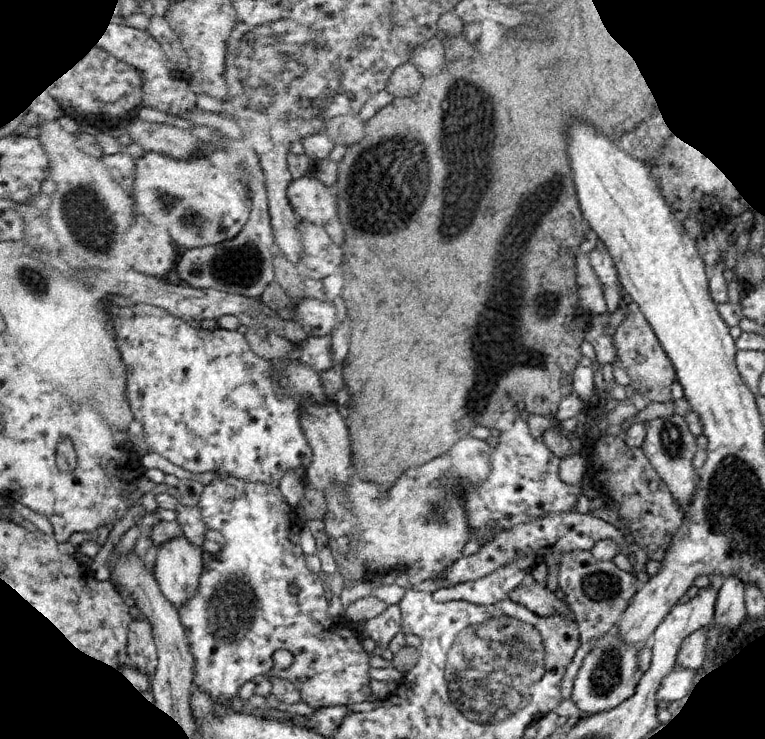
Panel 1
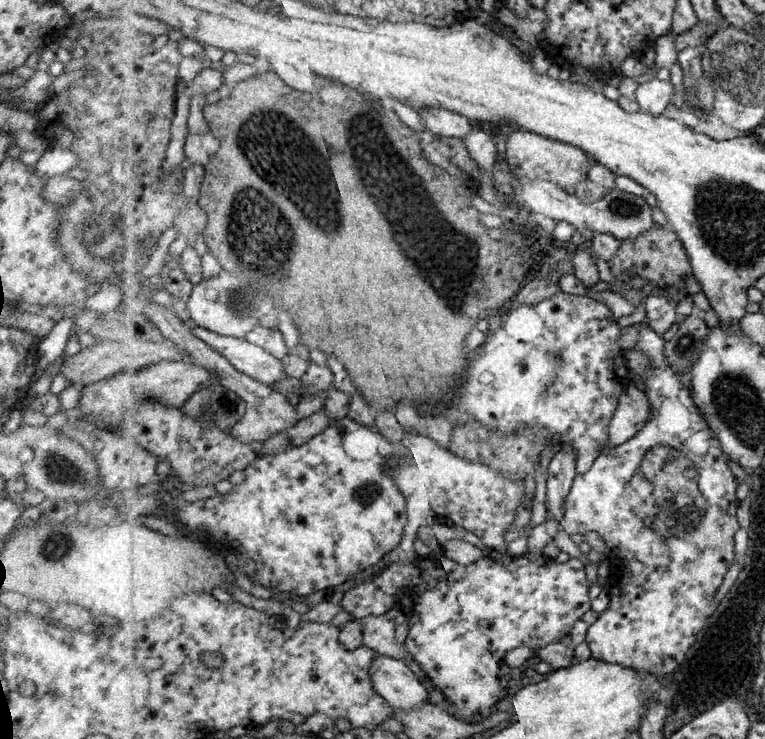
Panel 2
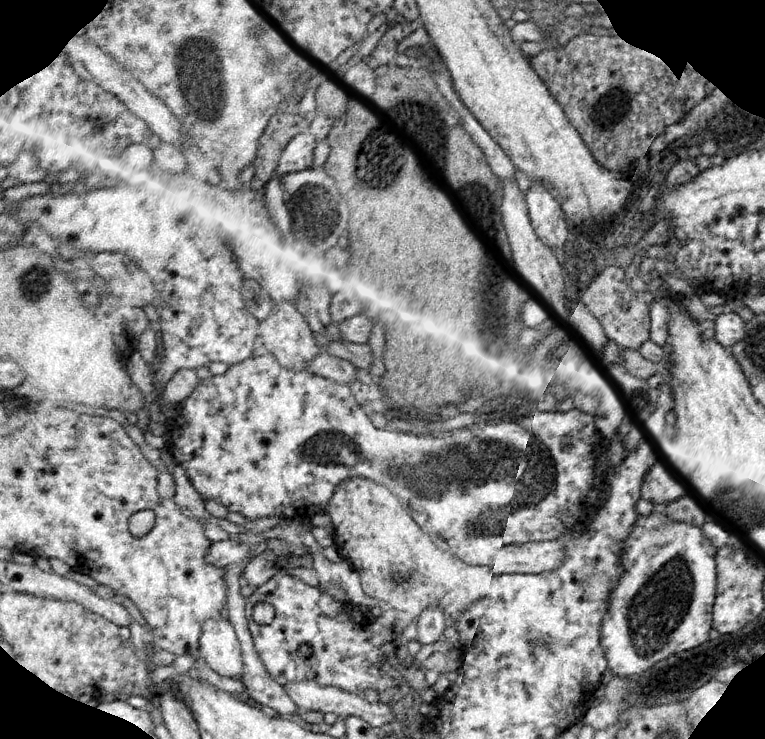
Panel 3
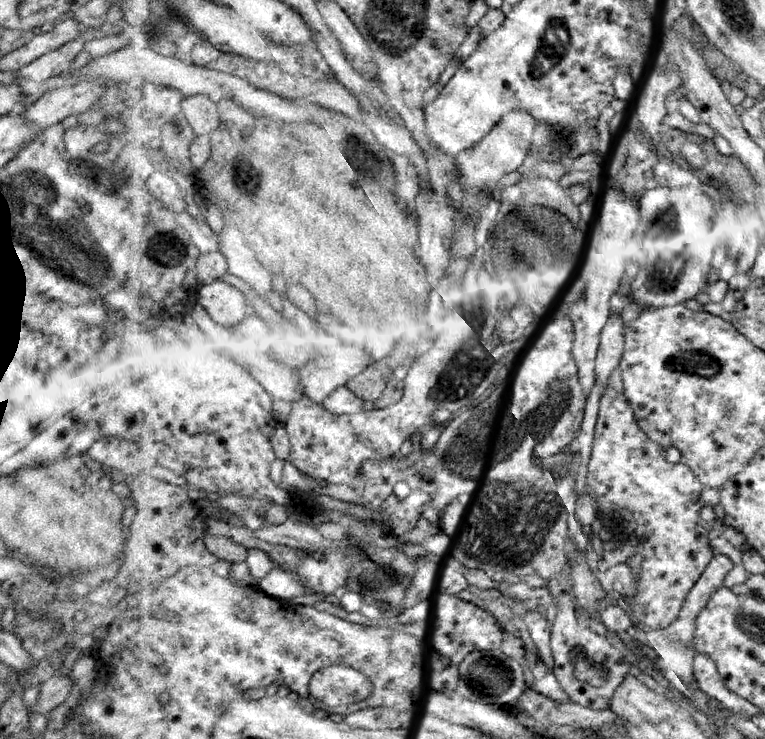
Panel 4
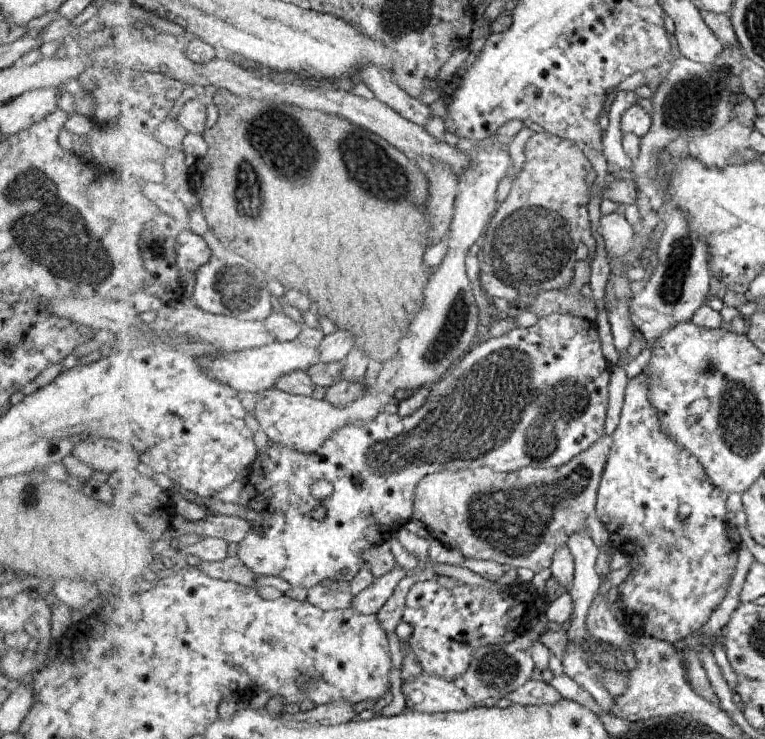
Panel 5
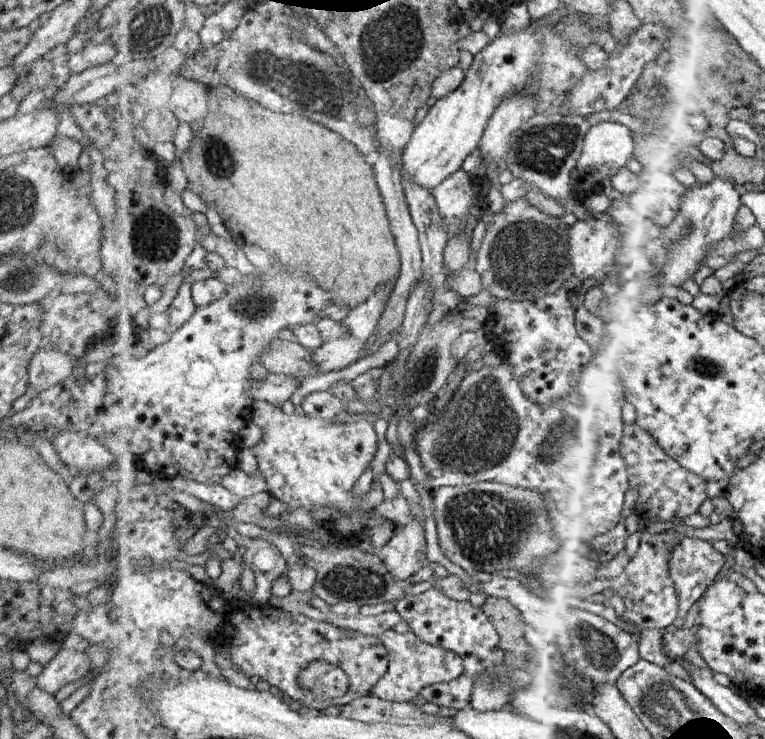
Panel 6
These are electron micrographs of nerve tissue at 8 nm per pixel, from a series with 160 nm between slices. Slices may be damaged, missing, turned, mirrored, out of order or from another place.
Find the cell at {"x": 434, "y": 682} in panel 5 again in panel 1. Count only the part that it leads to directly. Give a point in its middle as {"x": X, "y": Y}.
{"x": 178, "y": 571}

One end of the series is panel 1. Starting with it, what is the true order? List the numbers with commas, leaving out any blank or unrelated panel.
1, 2, 3, 5, 4, 6

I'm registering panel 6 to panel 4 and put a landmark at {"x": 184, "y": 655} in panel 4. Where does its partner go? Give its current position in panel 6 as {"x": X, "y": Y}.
{"x": 163, "y": 657}

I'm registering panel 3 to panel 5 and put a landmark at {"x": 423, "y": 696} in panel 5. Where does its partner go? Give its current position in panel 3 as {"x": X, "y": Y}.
{"x": 223, "y": 663}

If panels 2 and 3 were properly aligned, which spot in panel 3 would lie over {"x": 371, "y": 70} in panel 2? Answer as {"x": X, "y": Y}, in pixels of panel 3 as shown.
{"x": 530, "y": 157}

